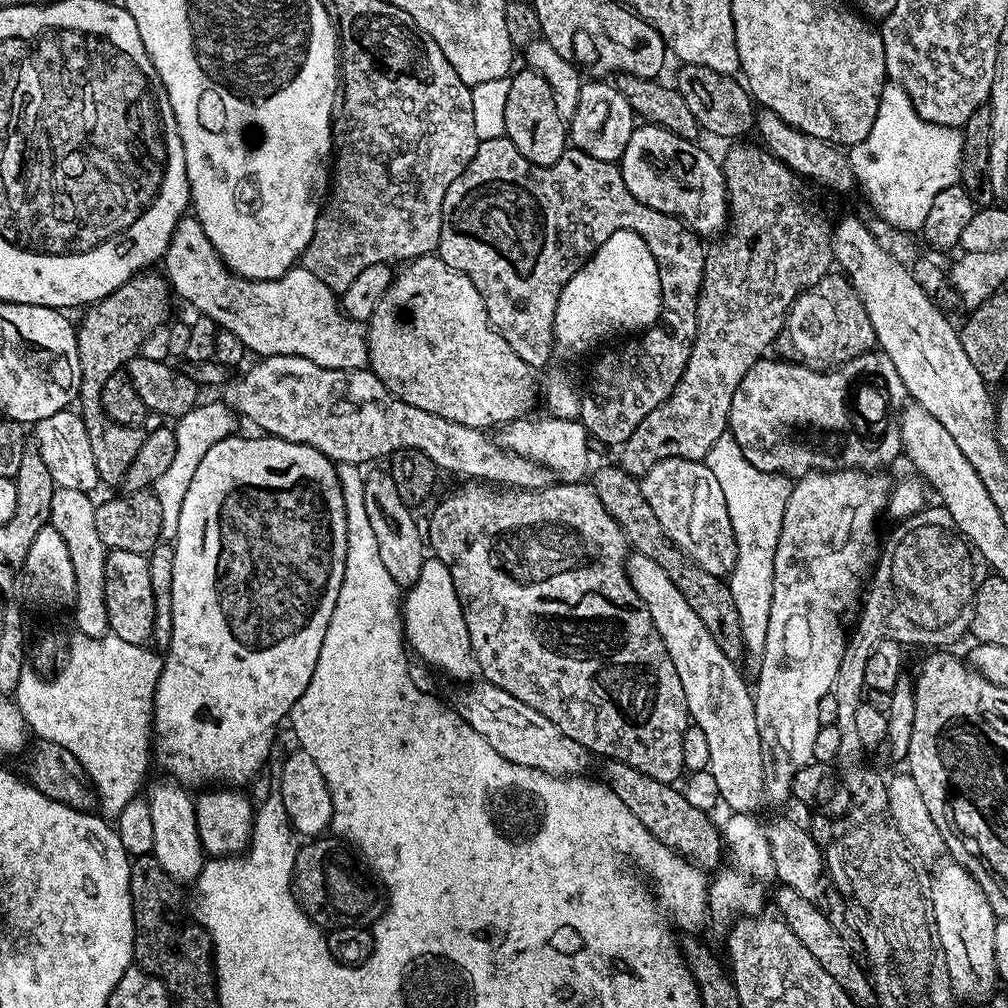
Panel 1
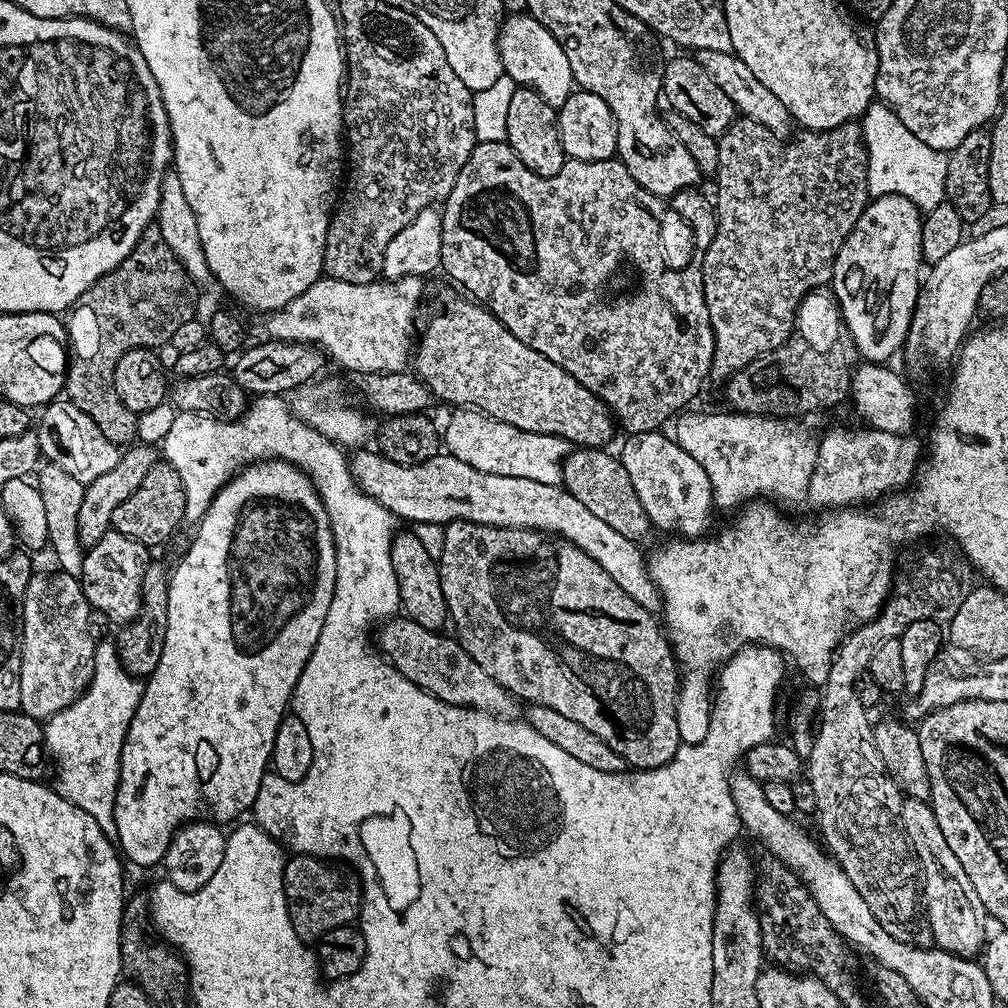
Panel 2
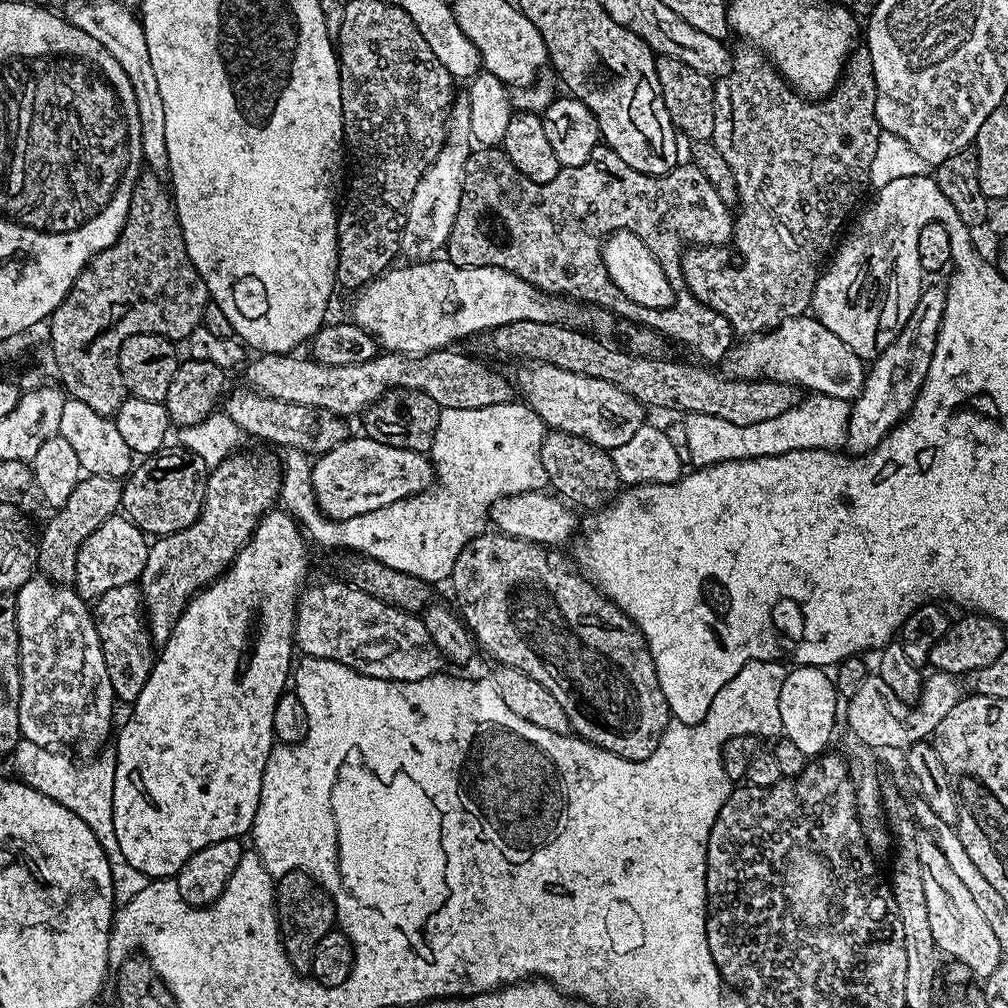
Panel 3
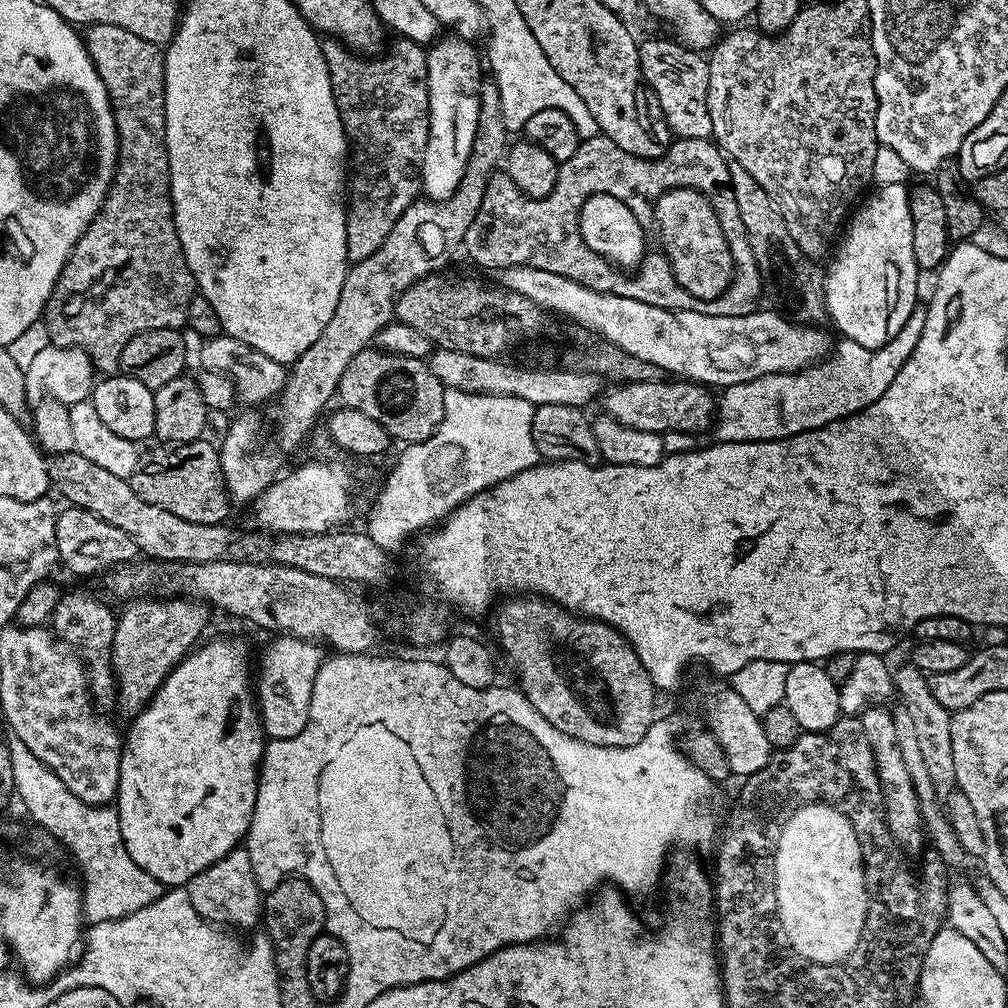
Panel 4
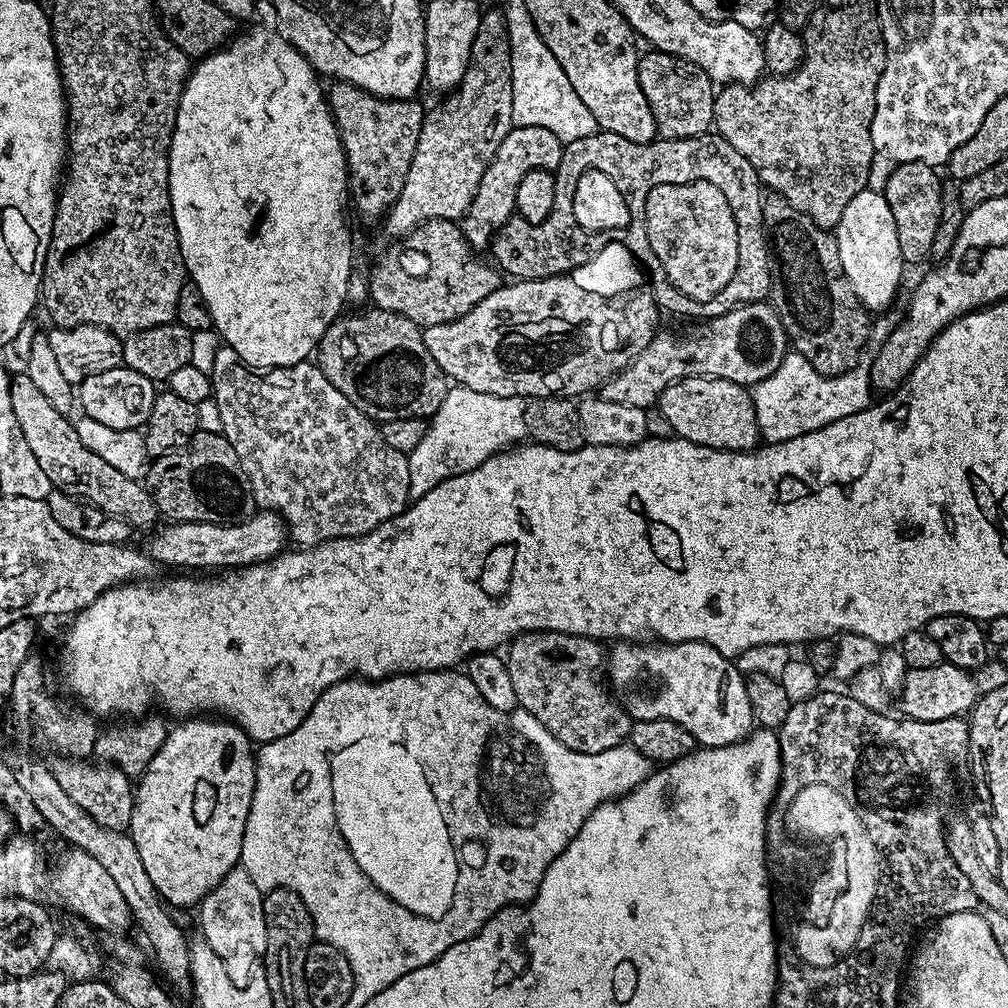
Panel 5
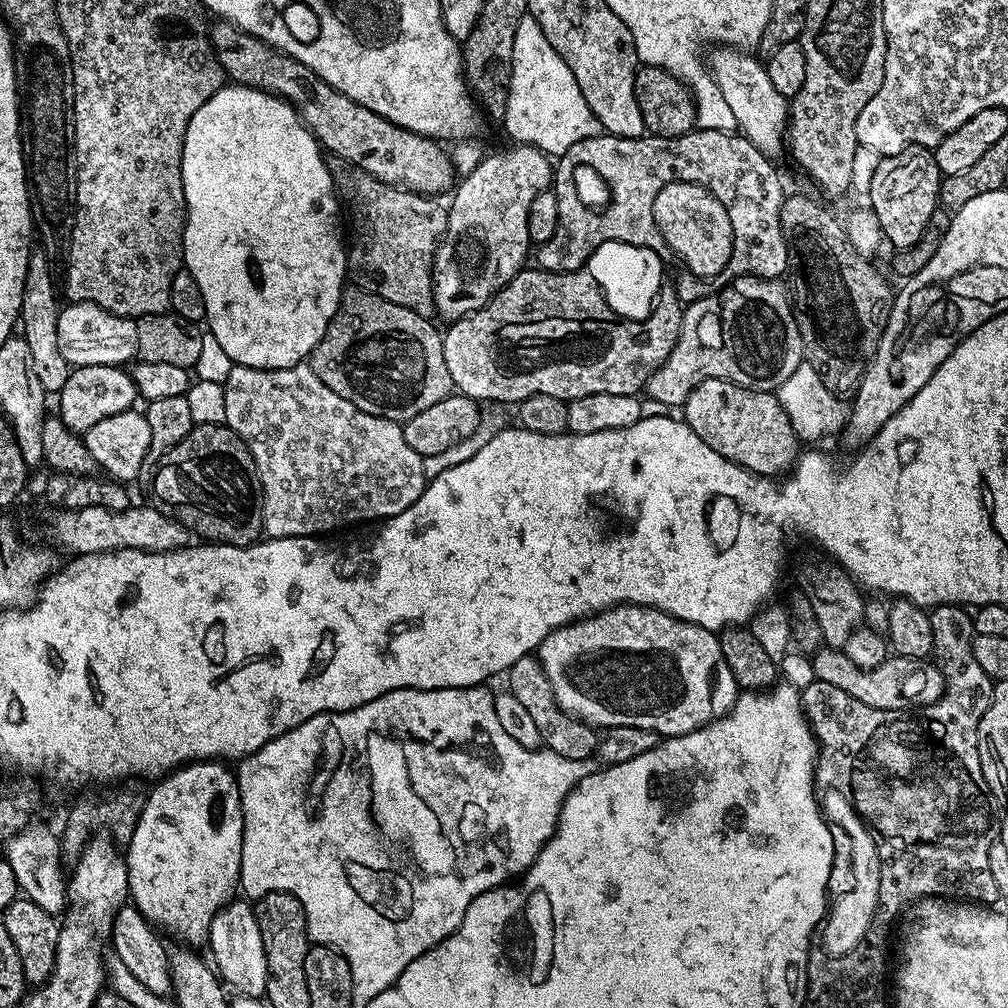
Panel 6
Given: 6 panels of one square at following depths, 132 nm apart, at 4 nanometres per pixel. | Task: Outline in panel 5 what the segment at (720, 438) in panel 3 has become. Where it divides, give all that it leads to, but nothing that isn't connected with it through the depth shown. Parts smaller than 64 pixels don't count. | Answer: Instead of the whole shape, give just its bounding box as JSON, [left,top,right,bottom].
[750,350,874,444]

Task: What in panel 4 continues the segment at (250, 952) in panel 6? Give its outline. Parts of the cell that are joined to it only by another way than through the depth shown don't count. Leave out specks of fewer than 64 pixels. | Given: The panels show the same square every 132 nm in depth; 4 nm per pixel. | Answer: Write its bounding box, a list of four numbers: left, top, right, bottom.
[186,846,262,928]

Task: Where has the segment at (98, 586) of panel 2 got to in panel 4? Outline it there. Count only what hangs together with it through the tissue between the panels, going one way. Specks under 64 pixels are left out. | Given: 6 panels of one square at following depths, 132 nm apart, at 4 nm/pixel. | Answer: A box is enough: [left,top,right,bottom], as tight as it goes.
[56,506,138,576]

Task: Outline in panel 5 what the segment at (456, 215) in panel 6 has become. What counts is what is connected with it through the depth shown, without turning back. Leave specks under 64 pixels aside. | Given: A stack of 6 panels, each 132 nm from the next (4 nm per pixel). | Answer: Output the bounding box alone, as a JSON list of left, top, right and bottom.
[462,126,564,249]

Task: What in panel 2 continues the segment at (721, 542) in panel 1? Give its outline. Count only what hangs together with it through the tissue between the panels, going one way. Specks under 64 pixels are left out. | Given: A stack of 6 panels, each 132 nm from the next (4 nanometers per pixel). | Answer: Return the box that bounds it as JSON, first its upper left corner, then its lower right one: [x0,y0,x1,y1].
[618,430,714,538]

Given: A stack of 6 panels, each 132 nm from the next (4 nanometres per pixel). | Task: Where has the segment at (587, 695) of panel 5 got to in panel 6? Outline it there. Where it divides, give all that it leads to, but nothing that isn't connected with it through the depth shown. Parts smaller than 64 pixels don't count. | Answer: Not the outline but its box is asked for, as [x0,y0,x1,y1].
[506,655,597,760]

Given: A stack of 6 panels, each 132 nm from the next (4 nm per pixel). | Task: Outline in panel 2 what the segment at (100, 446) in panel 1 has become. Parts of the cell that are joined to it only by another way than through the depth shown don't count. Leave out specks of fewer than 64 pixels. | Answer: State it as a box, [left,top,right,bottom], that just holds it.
[66,226,197,446]

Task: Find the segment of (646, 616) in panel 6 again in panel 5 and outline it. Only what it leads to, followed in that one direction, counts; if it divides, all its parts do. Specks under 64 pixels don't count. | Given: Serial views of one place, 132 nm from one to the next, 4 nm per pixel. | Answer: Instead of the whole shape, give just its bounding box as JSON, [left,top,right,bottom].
[606,642,753,748]

